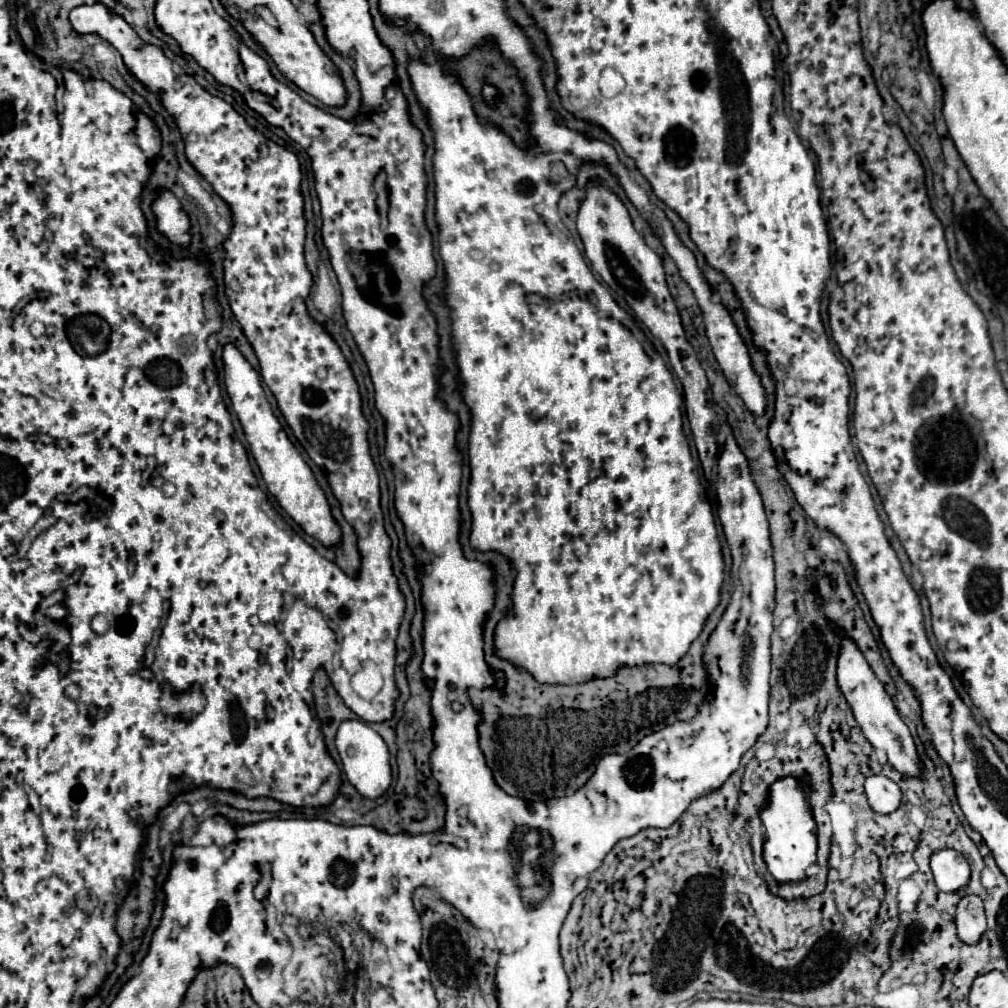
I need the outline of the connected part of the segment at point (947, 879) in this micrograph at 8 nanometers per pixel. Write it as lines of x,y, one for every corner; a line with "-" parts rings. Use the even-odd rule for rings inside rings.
942,849
932,853
930,869
934,873
938,889
946,893
962,889
970,879
970,867
964,861
964,855
956,853
954,849

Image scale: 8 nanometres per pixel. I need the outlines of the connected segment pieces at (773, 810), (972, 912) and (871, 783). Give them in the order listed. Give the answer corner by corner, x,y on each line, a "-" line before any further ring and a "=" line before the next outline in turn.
788,777
776,781
770,787
768,807
760,813
764,831
768,835
764,843
764,861
776,881
800,881
806,877
806,869
816,863
816,823
808,805
806,789
800,781
=
978,895
962,897
960,903
958,903
954,921
956,921
956,927
958,927
958,937
964,943
976,943
986,929
982,899
=
872,775
864,783
864,789
866,789
868,803
876,813
892,813
898,809
902,795
900,795
898,785
890,781
888,777

